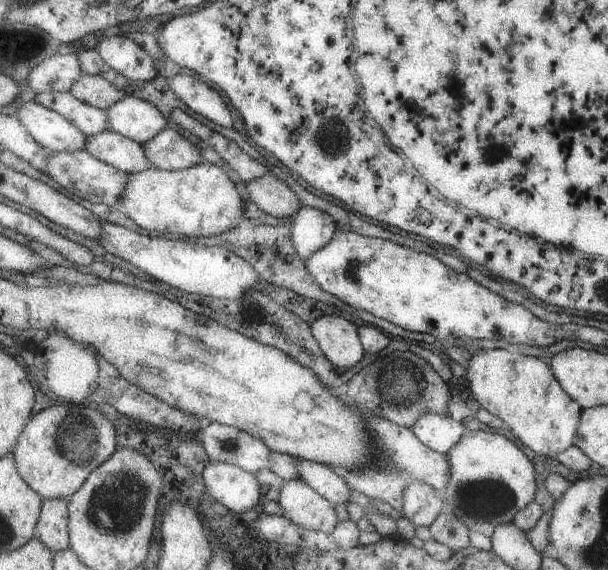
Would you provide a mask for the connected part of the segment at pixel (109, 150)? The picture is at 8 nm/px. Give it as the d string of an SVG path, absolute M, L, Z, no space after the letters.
M105 130L97 136L89 136L87 151L95 158L131 174L156 168L155 164L147 158L143 144L115 131Z

